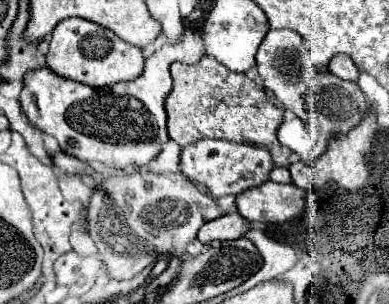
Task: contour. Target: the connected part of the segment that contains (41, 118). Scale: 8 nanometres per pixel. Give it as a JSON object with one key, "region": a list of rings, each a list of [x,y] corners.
{"region":[[[186,29],[178,45],[164,45],[146,59],[144,73],[134,81],[114,83],[106,89],[94,89],[78,81],[40,67],[24,75],[20,105],[28,121],[40,131],[58,139],[62,151],[76,155],[86,163],[100,163],[112,169],[148,169],[152,157],[160,153],[160,143],[168,139],[164,101],[172,87],[170,65],[174,61],[196,63],[204,57],[204,43],[198,31]]]}

